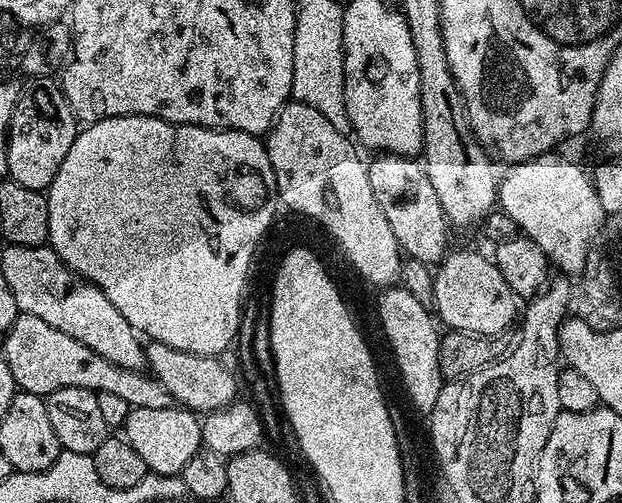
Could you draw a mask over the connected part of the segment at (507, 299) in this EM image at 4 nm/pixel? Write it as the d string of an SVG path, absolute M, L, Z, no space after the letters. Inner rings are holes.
M461 249L450 252L433 273L434 299L432 306L442 326L450 330L458 329L464 333L478 333L484 337L495 337L506 332L509 324L514 324L519 313L519 298L507 287L507 279L499 275L499 267L488 256L476 253L473 249Z

